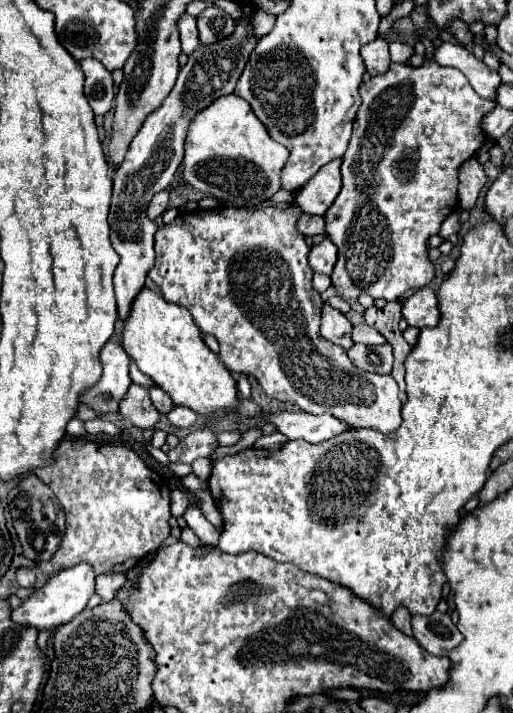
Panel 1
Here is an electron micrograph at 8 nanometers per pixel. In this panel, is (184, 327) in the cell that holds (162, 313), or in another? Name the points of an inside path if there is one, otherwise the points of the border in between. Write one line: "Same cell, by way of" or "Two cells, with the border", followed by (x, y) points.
Same cell, by way of (168, 320)

